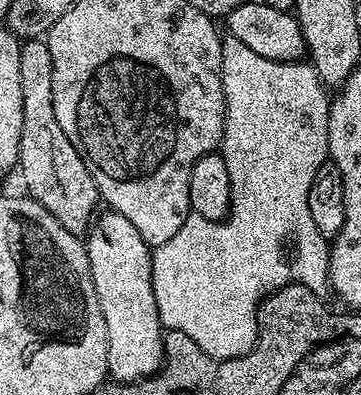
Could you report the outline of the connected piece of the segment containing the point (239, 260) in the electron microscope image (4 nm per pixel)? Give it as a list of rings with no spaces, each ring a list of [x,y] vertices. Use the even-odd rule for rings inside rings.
[[[228,34],[226,38],[223,39],[223,92],[225,93],[225,125],[223,126],[223,141],[221,144],[221,154],[223,160],[225,161],[225,169],[229,169],[229,185],[231,186],[231,198],[229,200],[229,214],[226,219],[206,219],[200,215],[194,213],[187,216],[185,225],[181,225],[181,229],[177,229],[177,233],[174,237],[169,237],[169,241],[165,241],[165,245],[154,248],[151,257],[151,277],[152,277],[152,291],[153,297],[157,301],[157,313],[159,314],[159,322],[162,324],[167,331],[180,331],[185,333],[185,337],[189,337],[192,341],[197,341],[200,352],[204,356],[213,359],[236,359],[242,355],[248,355],[252,349],[255,348],[255,338],[259,336],[259,317],[257,314],[257,308],[264,299],[273,291],[279,290],[280,287],[285,286],[285,284],[292,282],[292,280],[301,282],[307,286],[315,295],[320,297],[326,296],[329,291],[329,284],[331,278],[329,277],[329,257],[331,252],[329,250],[329,240],[322,235],[317,229],[317,225],[313,225],[313,217],[309,213],[309,185],[313,185],[313,177],[317,177],[317,169],[321,169],[323,163],[328,162],[329,156],[327,153],[327,138],[329,137],[329,109],[331,104],[329,102],[329,91],[328,88],[323,86],[323,82],[319,79],[318,73],[316,73],[315,68],[311,66],[310,62],[303,61],[300,63],[278,63],[277,61],[269,61],[265,57],[261,57],[257,53],[253,53],[253,49],[249,49],[249,45],[241,45],[241,41],[237,41],[237,37],[233,37]],[[292,239],[295,242],[295,256],[292,257],[291,263],[287,260],[287,251],[283,246]]]

